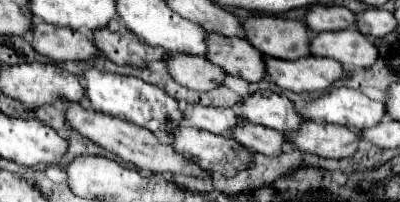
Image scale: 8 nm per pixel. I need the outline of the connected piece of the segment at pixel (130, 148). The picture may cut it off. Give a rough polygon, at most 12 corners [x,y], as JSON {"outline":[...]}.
{"outline":[[63,101],[73,129],[141,171],[209,175],[171,141]]}

